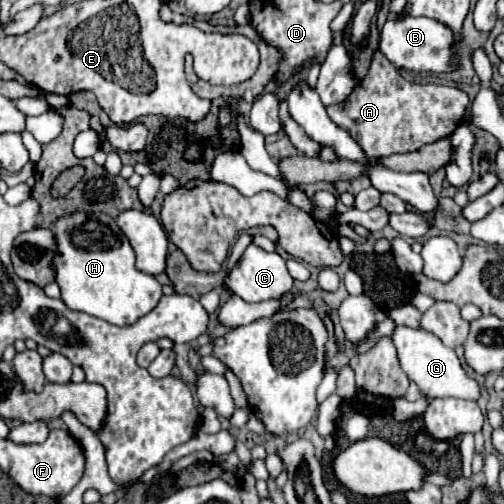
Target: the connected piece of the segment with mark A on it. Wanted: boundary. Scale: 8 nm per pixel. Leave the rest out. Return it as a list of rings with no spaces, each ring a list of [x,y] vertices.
[[[378,51],[368,75],[338,105],[326,107],[328,117],[362,147],[366,157],[386,157],[392,153],[416,151],[422,145],[448,137],[462,121],[468,97],[458,87],[418,85],[406,81],[394,65]]]

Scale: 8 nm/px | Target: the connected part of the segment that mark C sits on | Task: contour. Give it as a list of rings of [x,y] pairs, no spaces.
[[[248,245],[248,249],[240,257],[240,261],[236,263],[236,267],[232,269],[230,279],[228,279],[228,287],[232,289],[232,293],[242,297],[248,303],[282,299],[286,293],[290,293],[292,285],[294,285],[294,279],[290,277],[284,259],[278,253],[266,253],[256,245]]]

